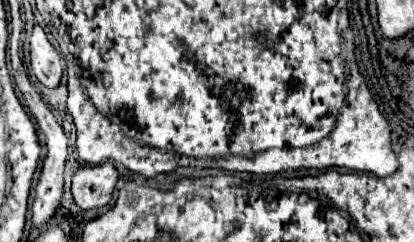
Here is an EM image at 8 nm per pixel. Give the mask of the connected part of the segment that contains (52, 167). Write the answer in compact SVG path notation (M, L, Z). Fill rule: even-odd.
M28 86L28 88L20 88L20 90L22 90L22 96L24 96L24 102L26 102L28 110L30 110L32 116L36 118L42 134L46 136L46 150L48 150L48 152L46 152L46 158L44 158L44 164L42 164L42 174L40 174L40 178L38 178L38 182L36 182L36 190L34 190L36 194L34 194L34 204L32 204L32 222L34 222L34 226L38 226L38 224L48 222L48 218L56 212L56 208L58 208L58 204L60 204L62 188L64 188L64 178L62 178L62 174L64 174L68 140L66 140L66 134L62 132L60 124L56 122L54 114L50 112L50 108L42 102L40 94L38 94L34 88L30 88L30 86Z

